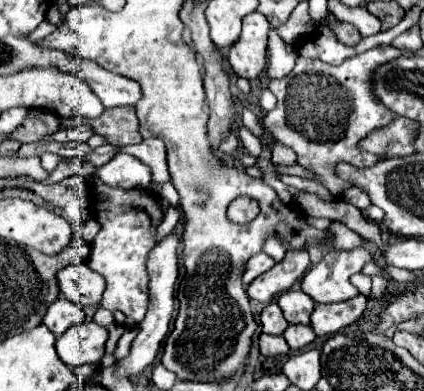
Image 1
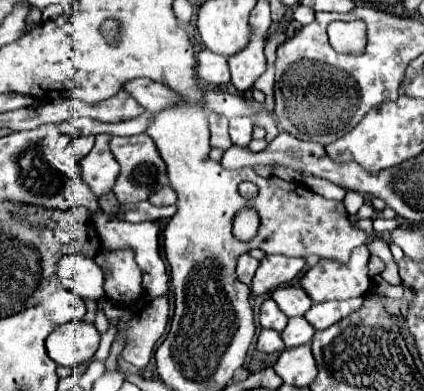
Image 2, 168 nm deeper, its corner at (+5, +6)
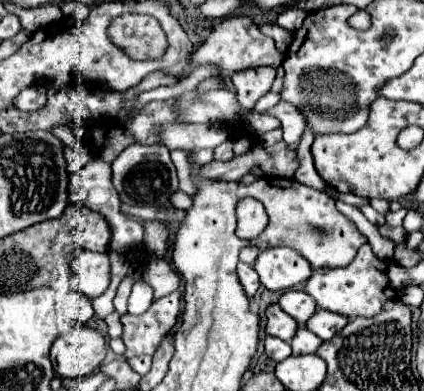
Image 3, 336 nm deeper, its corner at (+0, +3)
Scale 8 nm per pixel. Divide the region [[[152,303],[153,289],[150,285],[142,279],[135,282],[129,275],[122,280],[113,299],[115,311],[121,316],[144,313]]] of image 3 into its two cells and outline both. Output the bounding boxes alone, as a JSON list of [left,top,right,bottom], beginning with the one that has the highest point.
[[113,275,135,316],[127,281,153,315]]

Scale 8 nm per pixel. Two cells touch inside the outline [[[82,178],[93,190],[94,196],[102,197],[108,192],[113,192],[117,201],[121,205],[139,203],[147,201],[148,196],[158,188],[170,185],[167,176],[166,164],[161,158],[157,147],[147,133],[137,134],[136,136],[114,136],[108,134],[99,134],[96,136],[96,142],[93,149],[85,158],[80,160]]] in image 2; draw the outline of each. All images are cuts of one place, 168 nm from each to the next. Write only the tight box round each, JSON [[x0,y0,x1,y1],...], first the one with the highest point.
[[80,133,122,198],[108,133,170,205]]

